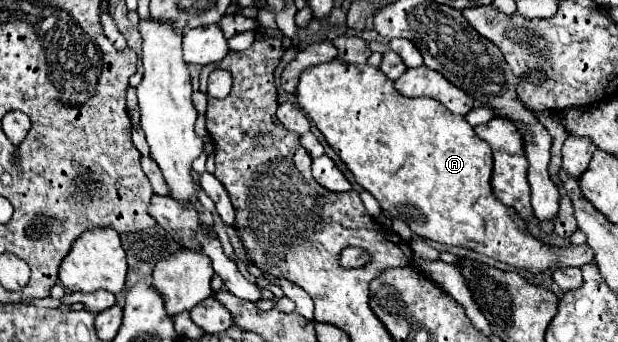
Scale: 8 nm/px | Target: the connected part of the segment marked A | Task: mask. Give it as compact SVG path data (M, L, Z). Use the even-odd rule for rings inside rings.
M338 57L332 63L308 67L300 75L296 99L302 111L322 131L330 147L354 173L356 181L380 201L384 211L390 211L398 219L406 221L416 235L444 245L462 245L508 265L524 267L532 273L540 273L556 263L582 267L596 261L592 247L586 243L556 249L544 245L540 239L534 239L526 229L526 221L522 221L514 209L502 205L492 195L492 149L474 133L474 127L464 117L450 113L440 101L428 97L408 99L400 95L394 81L388 79L378 67L368 63L352 65Z

